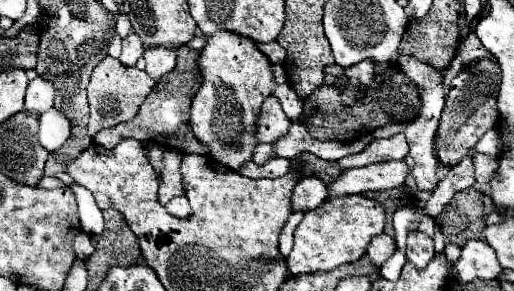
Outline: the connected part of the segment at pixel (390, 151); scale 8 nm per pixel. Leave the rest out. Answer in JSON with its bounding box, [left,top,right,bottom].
[338,133,408,169]

